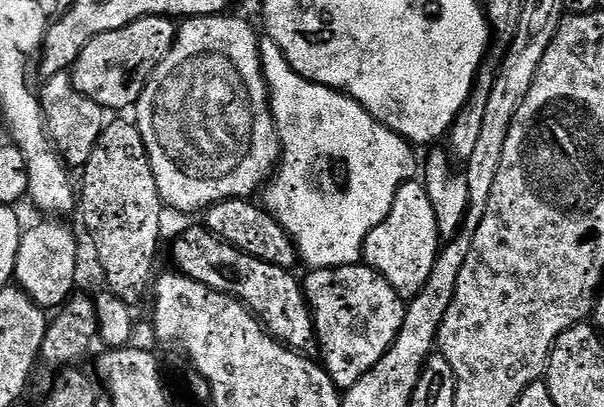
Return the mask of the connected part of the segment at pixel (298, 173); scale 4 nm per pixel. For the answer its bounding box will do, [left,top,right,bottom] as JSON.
[260,36,418,270]

